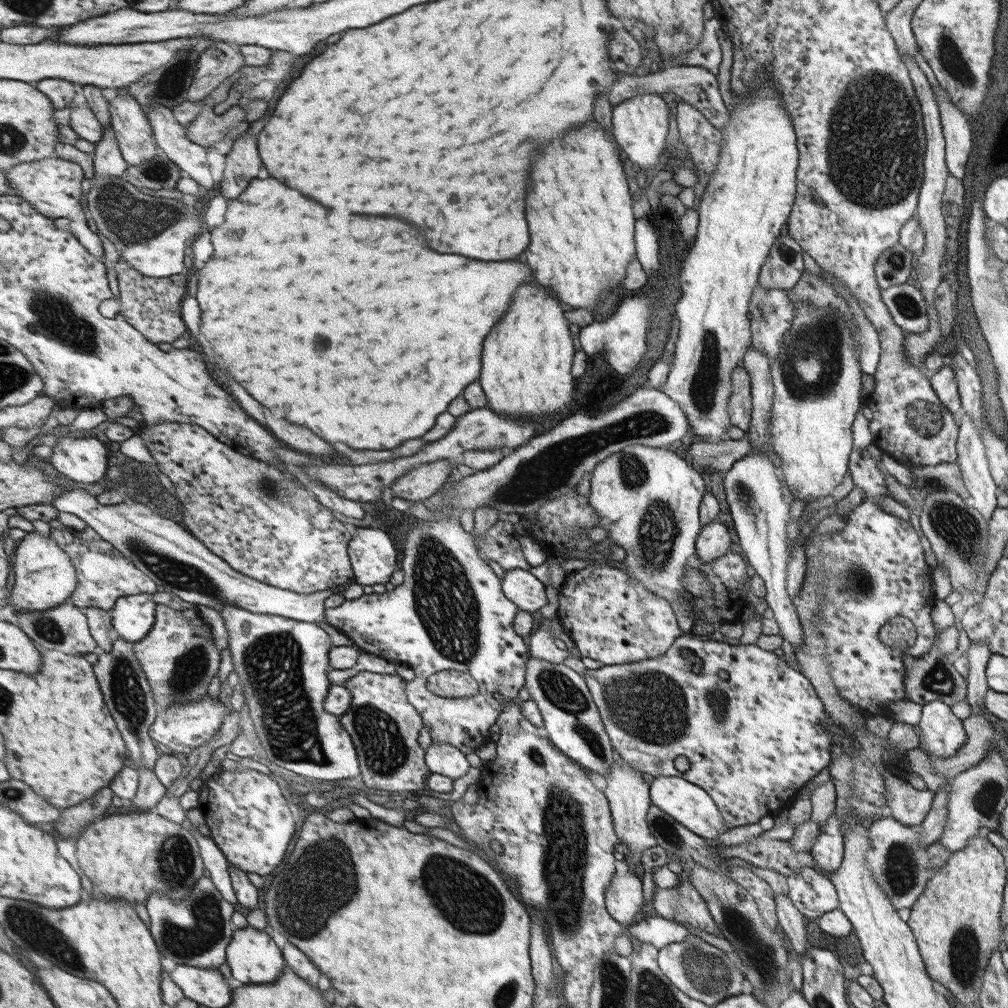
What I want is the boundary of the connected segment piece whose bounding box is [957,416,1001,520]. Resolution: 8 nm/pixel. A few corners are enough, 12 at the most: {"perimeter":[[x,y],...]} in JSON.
{"perimeter":[[971,416],[960,421],[957,463],[973,507],[988,520],[1001,490]]}

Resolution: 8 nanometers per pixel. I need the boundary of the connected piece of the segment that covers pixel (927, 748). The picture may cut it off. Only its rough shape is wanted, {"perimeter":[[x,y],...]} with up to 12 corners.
{"perimeter":[[939,700],[923,704],[919,748],[929,758],[955,756],[966,727]]}

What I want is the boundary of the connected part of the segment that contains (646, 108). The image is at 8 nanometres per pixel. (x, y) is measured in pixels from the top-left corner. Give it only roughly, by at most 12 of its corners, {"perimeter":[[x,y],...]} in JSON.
{"perimeter":[[637,94],[613,108],[615,142],[641,169],[660,164],[668,106]]}

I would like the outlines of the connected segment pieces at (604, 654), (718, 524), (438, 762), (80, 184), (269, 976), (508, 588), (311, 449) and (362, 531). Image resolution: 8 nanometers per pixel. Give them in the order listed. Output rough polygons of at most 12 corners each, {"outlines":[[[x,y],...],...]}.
{"outlines":[[[604,559],[567,574],[558,621],[582,657],[656,659],[670,602]],[[719,519],[702,524],[701,562],[727,554],[730,534]],[[428,744],[433,773],[453,781],[470,770],[466,755],[452,744]],[[54,156],[8,172],[14,194],[72,232],[99,259],[80,164]],[[255,926],[228,949],[235,978],[276,982],[287,970],[278,942]],[[505,571],[501,585],[519,610],[548,604],[544,584],[530,571]],[[264,408],[270,428],[292,449],[328,456],[332,444]],[[358,527],[350,553],[360,585],[386,584],[398,570],[385,531]]]}

